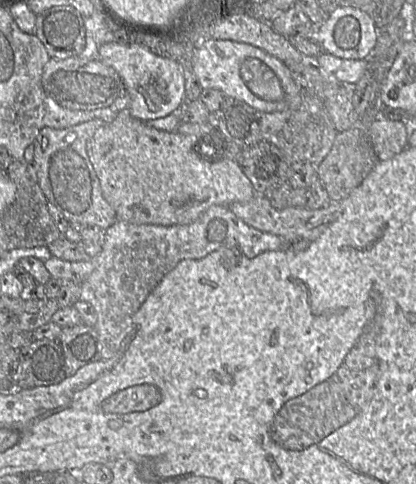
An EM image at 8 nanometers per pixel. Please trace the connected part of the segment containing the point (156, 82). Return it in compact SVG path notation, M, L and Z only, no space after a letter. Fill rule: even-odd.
M109 42L100 46L99 60L114 68L130 94L130 114L140 121L164 118L177 113L184 103L185 78L181 65L170 58L153 53L139 43Z

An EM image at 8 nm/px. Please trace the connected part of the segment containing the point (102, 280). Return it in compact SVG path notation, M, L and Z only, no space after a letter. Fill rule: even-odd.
M221 205L210 206L197 220L185 225L132 224L117 220L105 230L105 240L101 252L95 258L90 258L95 261L95 269L88 279L80 285L80 300L90 303L97 315L94 330L100 346L100 359L108 360L117 353L132 327L134 314L156 285L181 260L199 260L221 247L232 251L239 251L245 257L252 259L266 251L284 249L286 243L285 240L276 235L261 232L247 225L228 206Z

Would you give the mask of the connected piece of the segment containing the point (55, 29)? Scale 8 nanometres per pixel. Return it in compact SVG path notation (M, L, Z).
M54 6L36 15L35 35L50 58L79 56L85 48L83 16L71 6Z

